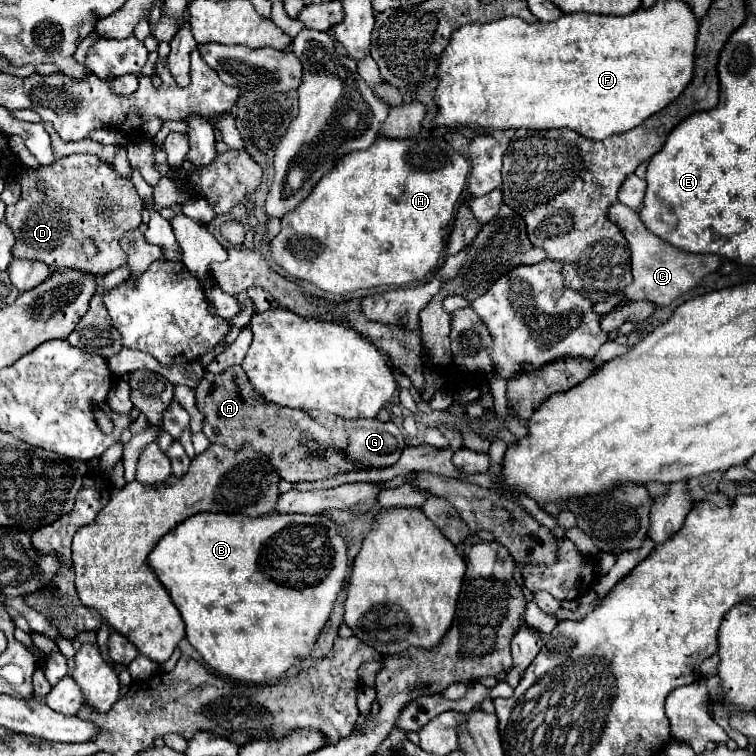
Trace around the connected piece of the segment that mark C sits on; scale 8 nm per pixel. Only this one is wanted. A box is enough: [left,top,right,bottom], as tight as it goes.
[594,202,722,314]

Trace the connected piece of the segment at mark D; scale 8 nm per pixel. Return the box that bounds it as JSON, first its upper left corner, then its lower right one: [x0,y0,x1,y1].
[6,154,144,276]

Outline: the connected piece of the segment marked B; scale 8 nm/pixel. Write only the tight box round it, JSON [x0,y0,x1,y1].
[148,512,348,684]

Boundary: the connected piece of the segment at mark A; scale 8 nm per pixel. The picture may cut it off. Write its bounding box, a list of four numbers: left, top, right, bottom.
[196,366,368,484]

